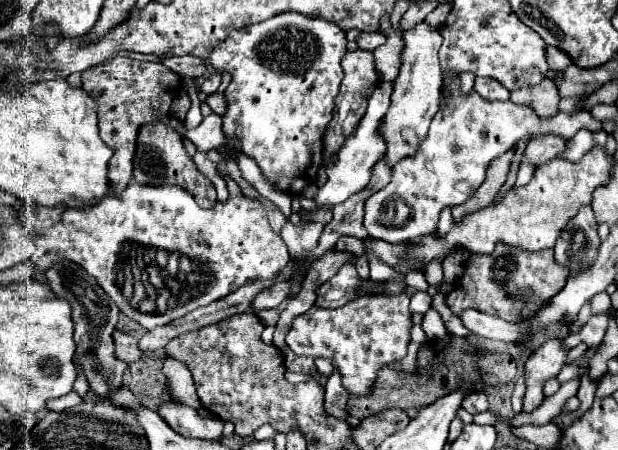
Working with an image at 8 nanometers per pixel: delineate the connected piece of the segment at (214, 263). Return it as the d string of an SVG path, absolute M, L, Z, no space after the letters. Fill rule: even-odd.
M130 181L122 193L106 197L96 205L86 209L66 209L62 219L44 229L42 235L38 235L36 227L30 223L36 215L34 205L22 205L18 215L26 233L34 237L36 243L36 251L28 259L34 269L46 271L62 259L74 261L98 281L124 315L146 329L166 325L202 305L208 305L210 301L216 301L218 297L226 297L226 293L232 293L238 285L246 285L254 279L276 277L290 261L282 237L268 225L262 203L244 195L228 197L224 203L216 201L212 209L204 209L194 201L194 197L190 197L190 193L186 193L186 189L178 189L176 185L148 187Z

